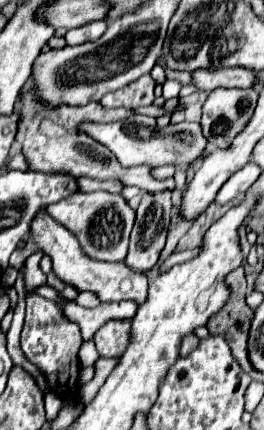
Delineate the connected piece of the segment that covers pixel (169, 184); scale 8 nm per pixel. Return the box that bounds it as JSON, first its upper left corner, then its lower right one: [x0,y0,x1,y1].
[16,88,174,192]

